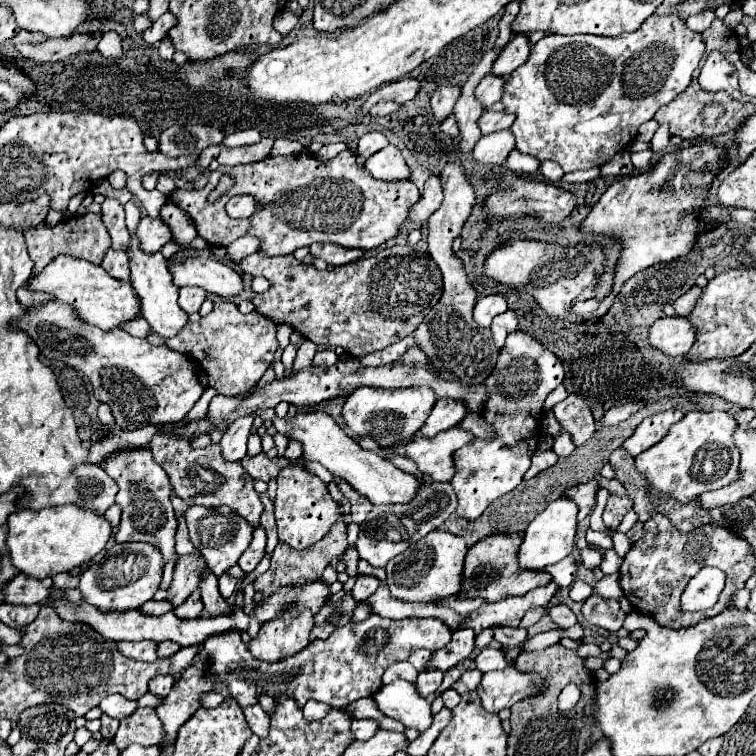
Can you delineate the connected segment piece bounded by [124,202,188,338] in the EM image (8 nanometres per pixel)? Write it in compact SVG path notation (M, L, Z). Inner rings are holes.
M128 202L124 206L124 210L126 210L126 228L132 236L132 244L128 246L130 280L132 280L132 286L134 286L136 294L142 300L142 316L148 320L148 324L154 328L156 334L160 334L162 338L172 338L188 322L188 314L178 306L178 288L172 284L172 276L168 272L168 262L162 256L162 252L148 254L140 248L140 240L136 240L136 224L142 218L140 210L134 206L134 202Z

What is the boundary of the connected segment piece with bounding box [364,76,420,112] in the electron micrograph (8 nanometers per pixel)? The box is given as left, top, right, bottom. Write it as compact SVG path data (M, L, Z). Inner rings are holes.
M410 76L400 78L396 82L390 82L390 84L378 88L374 94L370 94L370 98L364 104L364 112L368 112L380 100L394 100L398 104L404 104L404 102L416 98L418 90L420 90L420 80L410 78Z

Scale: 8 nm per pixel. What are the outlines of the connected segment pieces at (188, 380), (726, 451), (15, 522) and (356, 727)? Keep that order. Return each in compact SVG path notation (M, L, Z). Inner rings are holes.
M48 302L41 309L28 310L18 326L30 332L44 358L60 360L84 372L94 388L96 400L112 408L116 426L122 430L172 420L180 422L206 390L198 384L198 370L186 354L174 352L166 344L156 346L144 338L134 338L120 328L94 328L80 320L74 309L64 302Z
M686 412L686 416L676 422L658 444L636 456L636 470L646 474L652 490L672 494L686 504L702 492L724 488L738 478L740 454L732 440L736 428L738 424L728 412Z
M74 504L40 510L22 508L20 512L10 514L8 530L8 548L12 564L22 574L32 578L46 578L78 568L84 560L92 560L112 536L112 526L102 514L82 510Z
M372 718L352 722L352 734L356 736L356 740L370 740L374 736L374 732L378 732L378 730L380 730L380 724Z

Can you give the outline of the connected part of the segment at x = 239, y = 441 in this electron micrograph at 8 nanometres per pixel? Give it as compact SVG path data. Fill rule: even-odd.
M254 414L252 416L244 416L244 418L238 418L236 422L232 422L228 426L228 430L224 432L224 436L220 440L220 448L222 448L224 460L240 462L246 456L246 442L248 442L254 418L256 418Z

